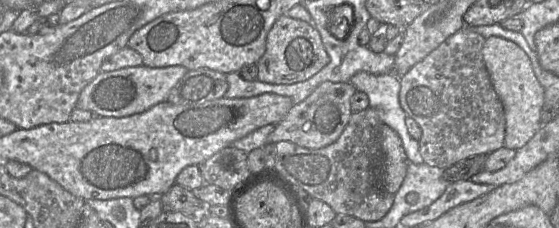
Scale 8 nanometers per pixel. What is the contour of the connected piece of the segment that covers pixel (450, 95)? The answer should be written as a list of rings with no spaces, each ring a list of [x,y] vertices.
[[[463,27],[399,78],[400,105],[421,128],[419,151],[424,163],[429,166],[445,170],[461,160],[488,155],[504,146],[505,111],[484,63],[482,49],[485,41],[482,35]]]

